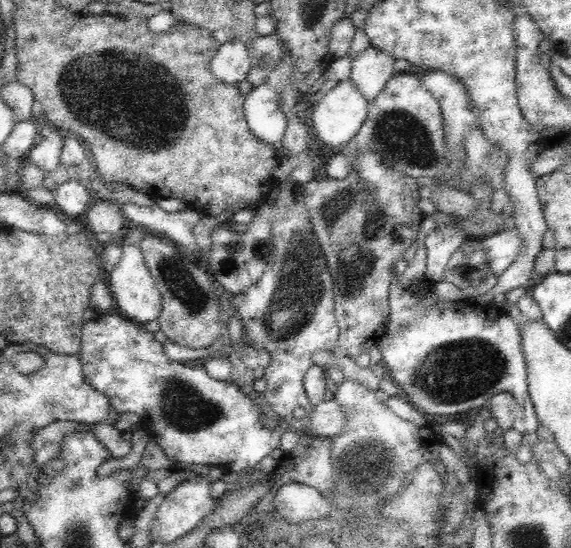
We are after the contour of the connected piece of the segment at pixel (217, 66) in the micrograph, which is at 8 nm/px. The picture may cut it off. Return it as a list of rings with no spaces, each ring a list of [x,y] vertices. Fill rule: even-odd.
[[[239,40],[221,44],[209,64],[214,78],[228,85],[237,85],[244,80],[251,67],[249,49]]]

